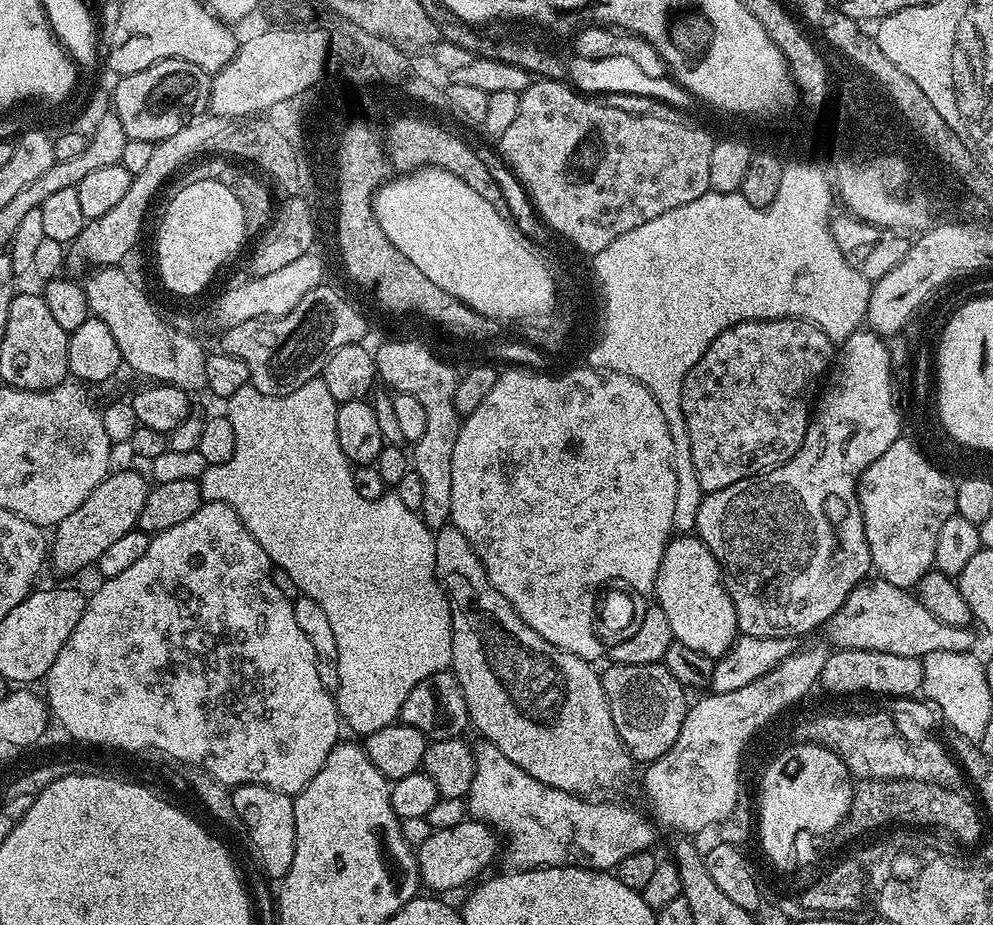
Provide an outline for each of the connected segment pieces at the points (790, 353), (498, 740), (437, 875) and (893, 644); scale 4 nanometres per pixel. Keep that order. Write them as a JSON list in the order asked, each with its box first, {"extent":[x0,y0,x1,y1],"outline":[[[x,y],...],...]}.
[{"extent":[680,316,834,493],"outline":[[[779,316],[776,320],[738,322],[726,330],[722,330],[722,334],[718,334],[718,338],[714,338],[714,342],[710,342],[706,354],[702,354],[702,358],[698,358],[698,362],[694,362],[692,369],[684,375],[680,391],[680,410],[686,418],[686,430],[690,434],[690,458],[694,458],[694,470],[698,474],[698,482],[704,493],[717,492],[742,478],[757,476],[760,472],[767,472],[769,468],[777,468],[779,464],[786,463],[790,458],[794,458],[794,454],[798,454],[798,450],[802,446],[802,438],[806,438],[810,413],[813,411],[818,389],[833,360],[834,341],[817,324],[811,324],[808,320],[796,320],[793,316]]]},{"extent":[434,526,634,797],"outline":[[[445,526],[435,529],[434,535],[436,537],[434,542],[436,580],[440,583],[440,589],[448,600],[452,615],[452,663],[450,671],[458,678],[458,686],[462,686],[462,698],[466,698],[471,727],[477,728],[484,735],[481,737],[487,743],[498,746],[498,750],[502,750],[502,754],[506,754],[506,758],[510,758],[510,762],[514,762],[514,766],[522,766],[522,770],[526,770],[526,774],[530,774],[530,778],[538,778],[538,782],[546,782],[546,786],[574,792],[577,796],[582,797],[595,793],[592,792],[595,788],[622,787],[632,776],[634,761],[624,748],[624,743],[620,741],[620,735],[614,726],[614,718],[610,718],[610,702],[606,702],[606,690],[600,681],[601,673],[595,672],[592,669],[595,667],[589,661],[578,658],[566,650],[558,650],[558,646],[546,642],[546,638],[542,638],[537,632],[530,630],[530,626],[526,626],[526,622],[522,622],[522,618],[512,609],[510,602],[506,602],[506,598],[502,598],[502,594],[498,594],[498,590],[494,590],[474,546],[470,546],[470,542],[466,542],[466,534],[462,534],[462,530],[458,530],[454,526]]]},{"extent":[418,818,502,894],"outline":[[[471,818],[458,822],[458,826],[450,826],[450,830],[433,830],[419,841],[420,848],[418,844],[421,885],[432,894],[448,894],[444,892],[452,892],[455,888],[467,889],[489,871],[487,868],[495,862],[496,856],[498,860],[502,844],[496,839],[498,833],[491,824]]]},{"extent":[827,578,973,658],"outline":[[[883,578],[872,579],[861,580],[844,605],[828,619],[827,643],[833,649],[878,650],[917,658],[929,656],[938,650],[973,651],[971,627],[946,626],[946,622],[938,622],[938,618],[934,618],[934,614],[922,606],[920,597],[909,589],[894,586]]]}]

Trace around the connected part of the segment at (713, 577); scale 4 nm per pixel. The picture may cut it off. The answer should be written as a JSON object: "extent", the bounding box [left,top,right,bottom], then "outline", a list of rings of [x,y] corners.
{"extent":[654,534,738,658],"outline":[[[680,534],[668,541],[658,566],[654,600],[666,610],[675,643],[713,658],[722,657],[732,649],[738,635],[734,602],[724,588],[724,577],[714,554],[710,554],[699,536]]]}

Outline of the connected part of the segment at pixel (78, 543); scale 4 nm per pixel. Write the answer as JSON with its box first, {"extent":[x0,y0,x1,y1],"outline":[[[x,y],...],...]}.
{"extent":[50,471,150,576],"outline":[[[113,471],[90,494],[90,498],[86,498],[86,502],[74,510],[74,514],[62,518],[62,522],[56,525],[56,537],[50,540],[50,568],[52,564],[58,575],[72,576],[91,564],[93,567],[117,538],[137,527],[149,491],[150,484],[138,473]]]}

